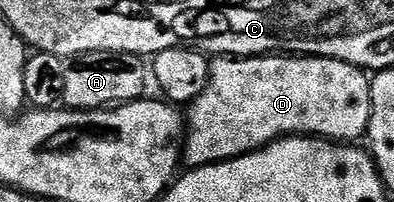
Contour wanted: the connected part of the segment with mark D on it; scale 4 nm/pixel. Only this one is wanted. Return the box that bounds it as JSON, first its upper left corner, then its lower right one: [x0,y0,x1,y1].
[181,57,371,168]

